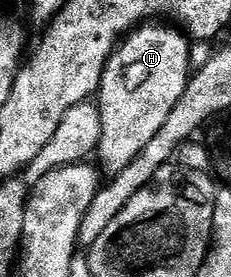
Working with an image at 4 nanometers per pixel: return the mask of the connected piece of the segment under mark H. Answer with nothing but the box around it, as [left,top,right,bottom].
[97,22,193,174]

